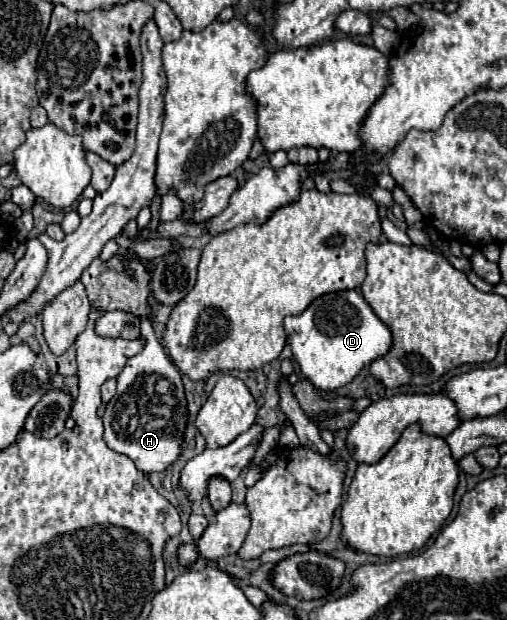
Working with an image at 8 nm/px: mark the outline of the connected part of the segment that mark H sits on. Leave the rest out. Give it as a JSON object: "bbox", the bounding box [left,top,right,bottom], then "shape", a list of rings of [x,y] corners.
{"bbox":[102,320,188,474],"shape":[[[142,320],[140,328],[142,328],[142,340],[146,344],[144,344],[142,352],[136,354],[134,358],[130,358],[128,364],[124,366],[124,370],[120,372],[118,390],[116,390],[114,398],[106,404],[106,412],[104,412],[102,420],[104,420],[104,440],[108,444],[108,448],[112,448],[118,454],[128,456],[136,464],[138,470],[142,470],[144,474],[150,474],[150,472],[166,470],[178,458],[188,416],[186,416],[186,398],[184,398],[180,372],[170,362],[164,348],[160,346],[160,342],[156,340],[152,324]]]}

